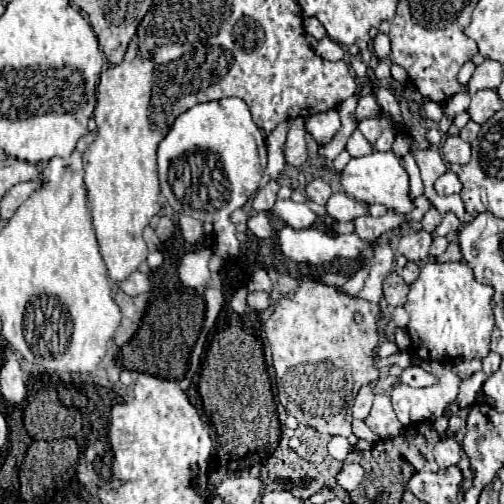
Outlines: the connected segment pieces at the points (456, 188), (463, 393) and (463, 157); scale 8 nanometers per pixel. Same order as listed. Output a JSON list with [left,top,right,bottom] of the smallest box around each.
[[435,172,461,194],[457,376,481,408],[441,136,471,164]]

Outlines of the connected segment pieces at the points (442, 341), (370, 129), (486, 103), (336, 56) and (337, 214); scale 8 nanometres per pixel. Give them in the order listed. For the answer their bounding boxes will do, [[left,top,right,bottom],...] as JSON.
[[405,262,493,360],[359,118,381,140],[469,90,503,124],[315,36,345,60],[325,192,367,222]]

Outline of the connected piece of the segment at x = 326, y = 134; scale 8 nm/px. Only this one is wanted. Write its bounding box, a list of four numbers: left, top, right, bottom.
[305,110,341,144]

